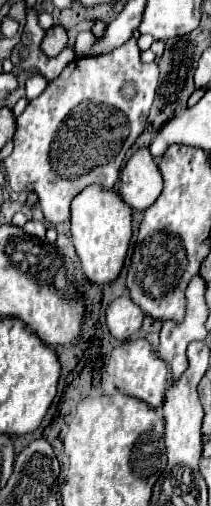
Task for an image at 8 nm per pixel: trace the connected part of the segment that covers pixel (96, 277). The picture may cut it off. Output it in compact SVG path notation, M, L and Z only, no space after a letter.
M99 184L87 186L71 202L71 238L83 274L95 284L113 282L123 266L131 240L131 206L115 192Z

